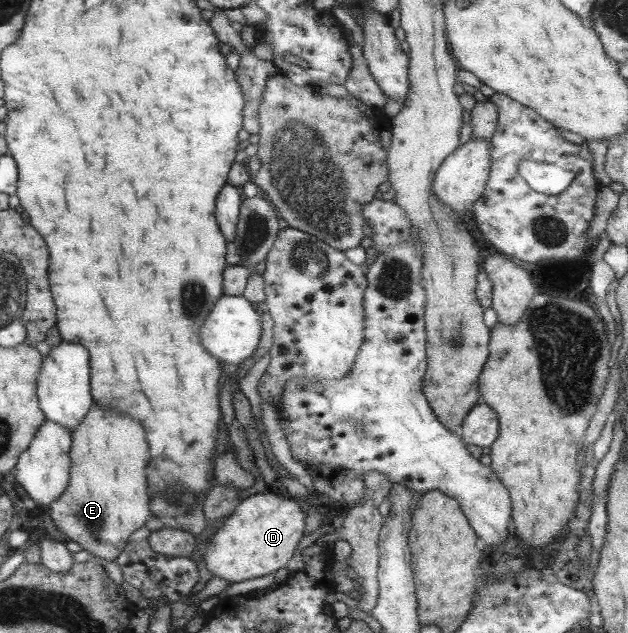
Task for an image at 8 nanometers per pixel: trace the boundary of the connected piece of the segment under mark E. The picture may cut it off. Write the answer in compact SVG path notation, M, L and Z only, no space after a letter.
M98 405L90 408L89 415L82 419L80 425L72 434L70 447L70 484L66 492L50 505L51 518L55 526L70 541L76 542L82 550L86 550L95 558L104 562L115 562L126 546L130 534L142 527L152 516L149 511L148 496L146 496L146 466L149 466L148 446L144 442L144 430L140 422L118 416L114 412L106 412Z

